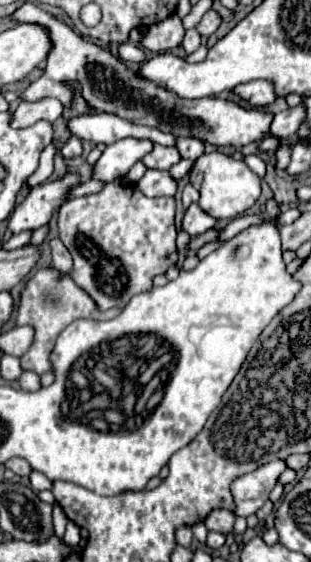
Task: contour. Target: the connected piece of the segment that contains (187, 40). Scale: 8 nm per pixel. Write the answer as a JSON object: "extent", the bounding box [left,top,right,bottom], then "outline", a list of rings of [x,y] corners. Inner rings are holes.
{"extent":[182,28,200,54],"outline":[[[192,28],[192,30],[188,30],[188,32],[186,32],[186,36],[184,36],[182,46],[184,46],[186,54],[192,54],[192,52],[200,46],[200,34],[198,34],[194,28]]]}

